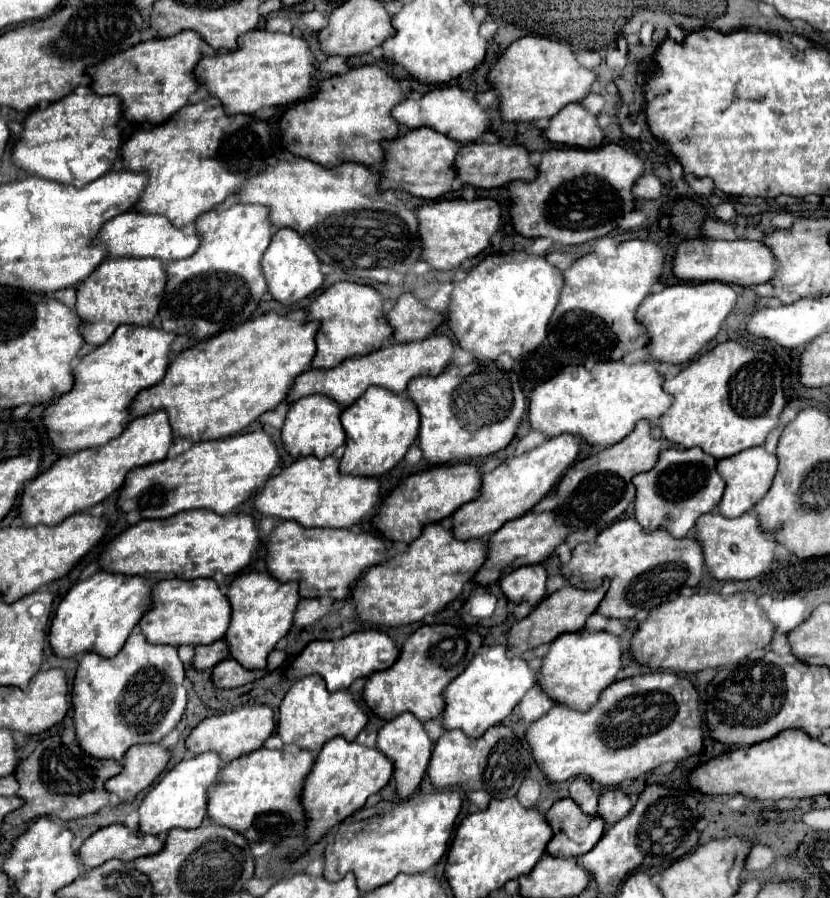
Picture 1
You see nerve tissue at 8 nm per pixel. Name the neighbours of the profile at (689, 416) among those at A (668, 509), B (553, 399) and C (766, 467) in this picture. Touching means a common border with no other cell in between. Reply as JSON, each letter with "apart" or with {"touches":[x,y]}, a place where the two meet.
{"A":{"touches":[701,449]},"B":{"touches":[669,395]},"C":{"touches":[739,451]}}

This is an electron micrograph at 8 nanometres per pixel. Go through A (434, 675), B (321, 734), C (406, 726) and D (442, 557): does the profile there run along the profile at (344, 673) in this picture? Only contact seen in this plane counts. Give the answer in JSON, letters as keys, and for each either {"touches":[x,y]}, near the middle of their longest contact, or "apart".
{"A":{"touches":[388,667]},"B":{"touches":[325,682]},"C":"apart","D":{"touches":[377,626]}}

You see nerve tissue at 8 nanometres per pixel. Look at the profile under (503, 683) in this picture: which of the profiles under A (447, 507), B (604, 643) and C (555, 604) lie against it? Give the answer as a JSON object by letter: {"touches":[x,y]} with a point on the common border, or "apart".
{"A":"apart","B":{"touches":[538,674]},"C":{"touches":[511,656]}}

